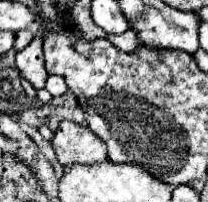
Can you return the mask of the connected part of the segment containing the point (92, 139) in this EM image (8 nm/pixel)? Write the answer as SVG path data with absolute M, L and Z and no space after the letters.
M69 120L61 122L51 144L61 166L97 164L107 160L105 144L85 124L75 124Z

